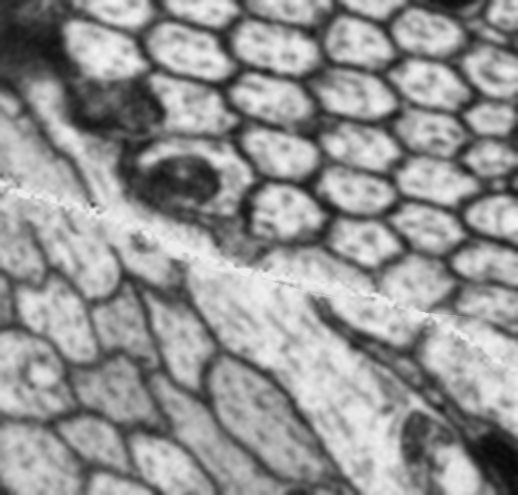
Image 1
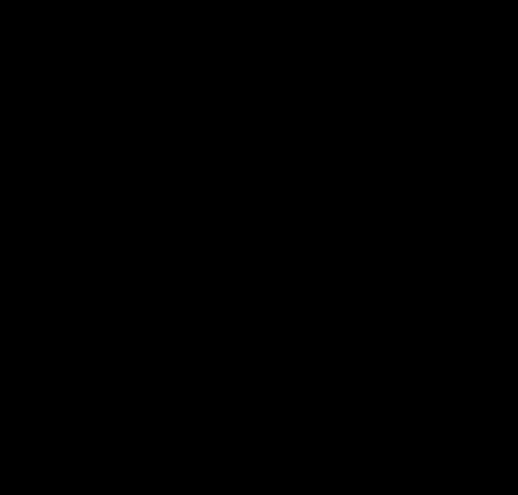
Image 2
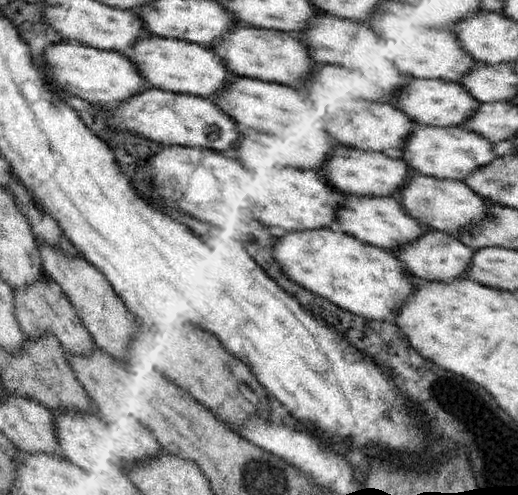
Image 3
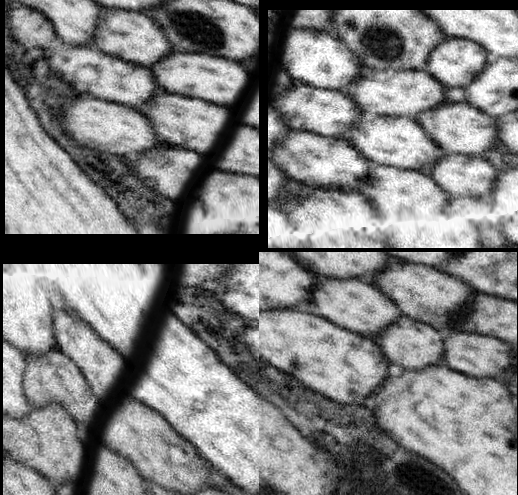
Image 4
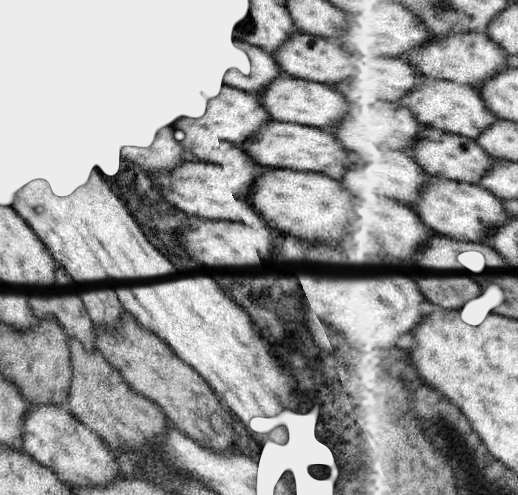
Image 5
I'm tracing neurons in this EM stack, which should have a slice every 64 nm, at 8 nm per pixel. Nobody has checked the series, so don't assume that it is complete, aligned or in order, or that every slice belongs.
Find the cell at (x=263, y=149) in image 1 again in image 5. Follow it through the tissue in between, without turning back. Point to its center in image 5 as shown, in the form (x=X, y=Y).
(x=314, y=203)

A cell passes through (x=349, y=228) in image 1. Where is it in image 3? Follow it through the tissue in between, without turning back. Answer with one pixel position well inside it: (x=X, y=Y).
(x=381, y=223)

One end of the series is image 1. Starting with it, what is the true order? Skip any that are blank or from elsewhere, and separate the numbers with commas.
1, 3, 4, 5

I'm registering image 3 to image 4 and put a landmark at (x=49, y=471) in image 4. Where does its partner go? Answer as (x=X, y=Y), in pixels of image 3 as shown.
(x=39, y=392)

